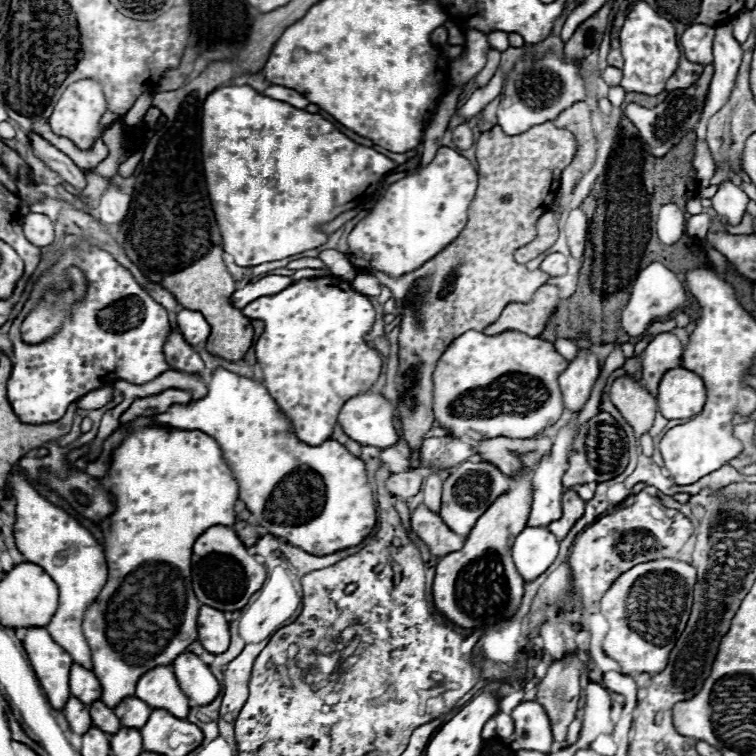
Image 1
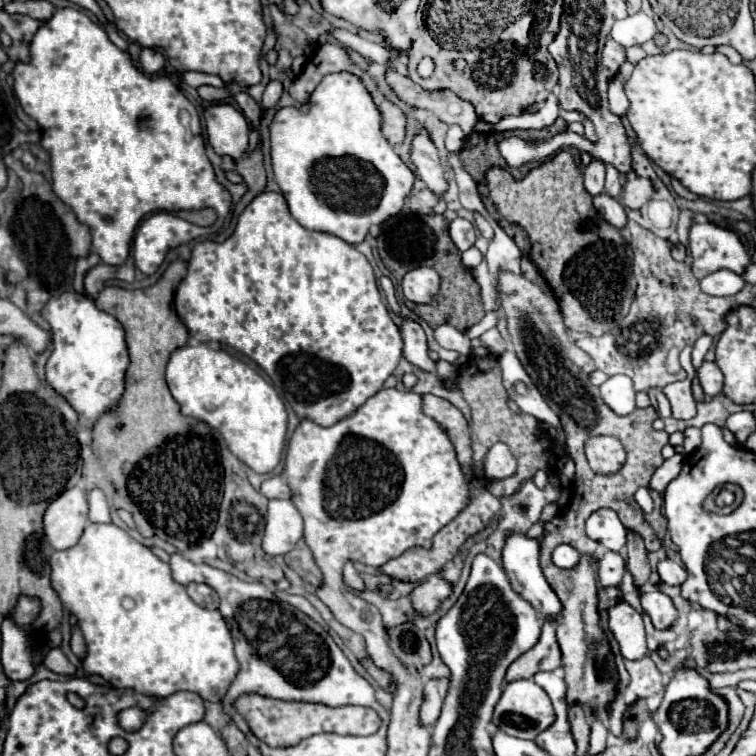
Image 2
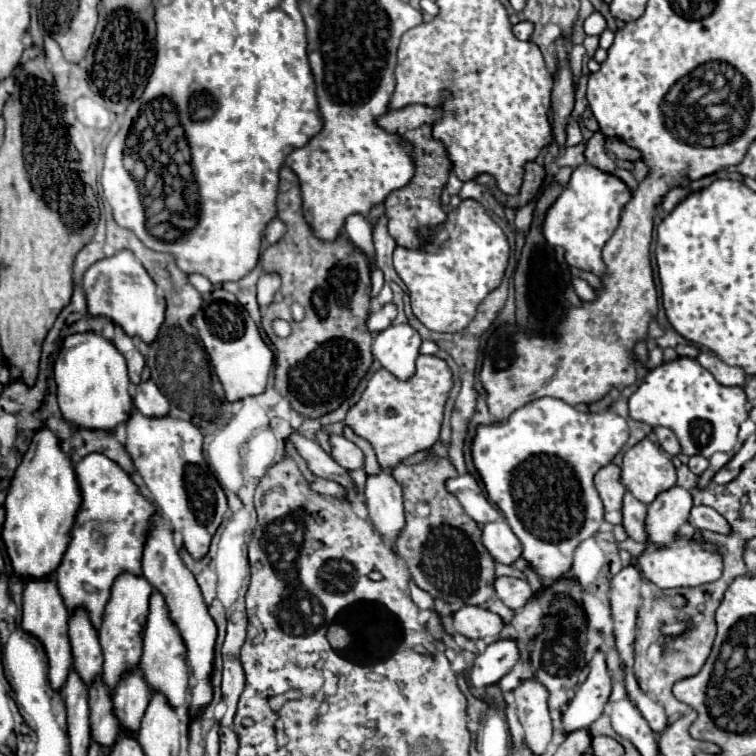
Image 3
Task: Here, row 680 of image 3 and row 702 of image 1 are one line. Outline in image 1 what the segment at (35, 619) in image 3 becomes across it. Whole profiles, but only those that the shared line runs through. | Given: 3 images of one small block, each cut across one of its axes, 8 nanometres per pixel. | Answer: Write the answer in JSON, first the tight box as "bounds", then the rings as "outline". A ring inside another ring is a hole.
{"bounds":[24,626,74,710],"outline":[[[38,626],[28,628],[24,638],[24,650],[34,666],[40,686],[48,696],[48,702],[56,710],[62,710],[66,700],[70,698],[68,674],[74,660],[68,656],[68,652],[64,652],[64,648],[60,648],[52,640],[46,628]]]}

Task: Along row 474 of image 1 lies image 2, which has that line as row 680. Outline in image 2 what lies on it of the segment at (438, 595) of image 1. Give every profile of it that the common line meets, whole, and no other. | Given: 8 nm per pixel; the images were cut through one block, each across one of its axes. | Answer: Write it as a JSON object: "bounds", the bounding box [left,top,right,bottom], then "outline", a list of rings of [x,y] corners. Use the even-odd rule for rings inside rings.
{"bounds":[492,678,554,740],"outline":[[[524,678],[524,680],[514,680],[508,682],[502,698],[498,700],[498,704],[494,706],[494,720],[492,720],[502,732],[516,736],[516,738],[526,738],[526,740],[534,740],[542,730],[546,730],[552,722],[554,722],[554,710],[552,710],[552,702],[550,698],[544,694],[544,690],[540,686],[536,686],[536,682],[532,678]]]}

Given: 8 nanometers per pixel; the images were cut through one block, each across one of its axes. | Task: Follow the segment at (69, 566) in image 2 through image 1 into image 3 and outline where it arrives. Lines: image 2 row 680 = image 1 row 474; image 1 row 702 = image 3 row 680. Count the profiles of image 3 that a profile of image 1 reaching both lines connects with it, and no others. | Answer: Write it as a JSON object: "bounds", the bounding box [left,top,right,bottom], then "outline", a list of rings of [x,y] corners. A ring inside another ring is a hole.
{"bounds":[100,572,152,690],"outline":[[[122,572],[112,584],[112,598],[104,612],[104,622],[100,628],[100,644],[104,652],[102,678],[110,690],[114,690],[122,672],[134,668],[142,656],[142,636],[148,618],[148,600],[152,594],[152,584],[144,576]]]}

